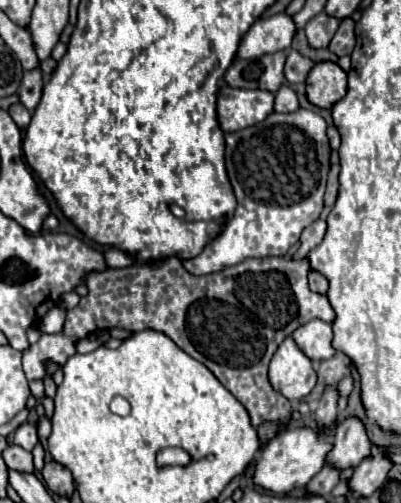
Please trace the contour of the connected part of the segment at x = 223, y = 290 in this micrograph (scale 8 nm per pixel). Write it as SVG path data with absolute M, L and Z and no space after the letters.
M167 258L155 264L133 264L127 268L105 268L101 272L87 272L85 286L87 296L79 300L79 304L67 310L65 326L59 334L41 334L39 342L23 352L23 368L29 382L41 380L45 376L45 360L53 360L59 366L75 354L75 340L87 338L91 332L123 328L127 332L139 330L157 330L169 336L181 350L185 350L195 360L203 362L217 380L247 408L251 416L251 424L257 428L263 422L285 422L291 414L291 404L285 396L277 394L267 380L267 366L279 344L291 336L299 326L307 324L313 318L323 322L333 322L333 308L327 296L315 294L307 286L309 260L307 258L247 258L237 266L229 266L221 272L193 276L189 274L177 258Z

